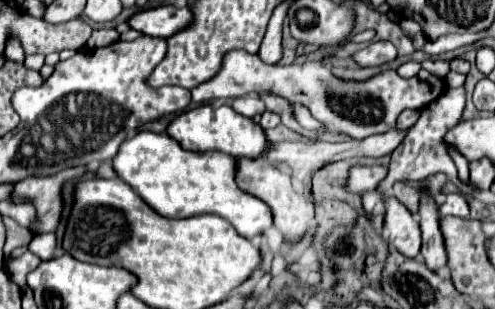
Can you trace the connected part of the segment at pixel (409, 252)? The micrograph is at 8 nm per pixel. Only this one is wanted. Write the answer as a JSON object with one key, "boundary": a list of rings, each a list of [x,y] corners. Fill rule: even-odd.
{"boundary":[[[394,196],[384,200],[384,238],[406,258],[416,258],[420,254],[420,226],[404,204]]]}

